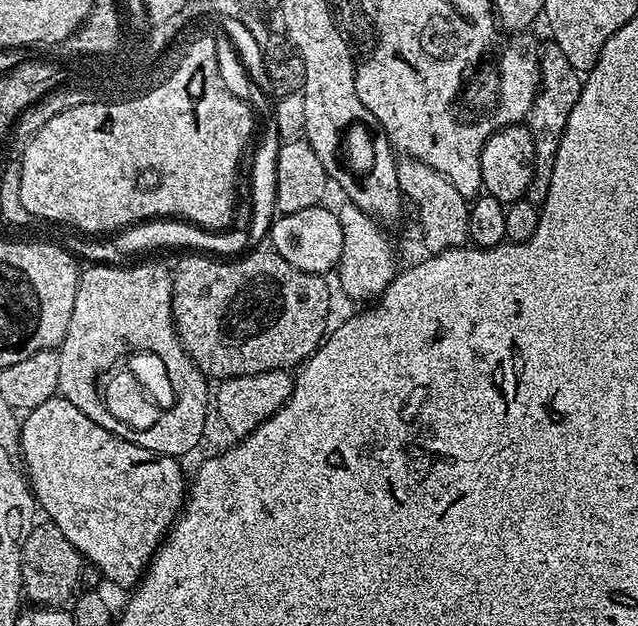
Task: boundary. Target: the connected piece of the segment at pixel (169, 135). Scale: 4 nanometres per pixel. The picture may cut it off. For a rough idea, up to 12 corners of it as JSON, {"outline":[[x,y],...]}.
{"outline":[[201,36],[150,99],[57,113],[39,220],[234,223],[250,106]]}

